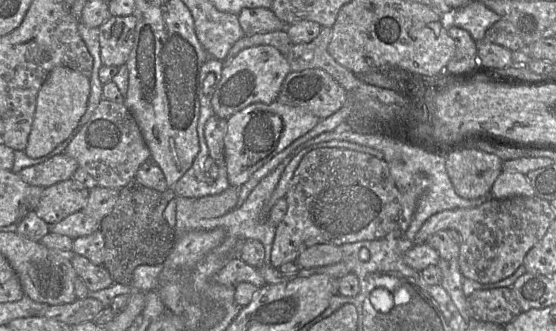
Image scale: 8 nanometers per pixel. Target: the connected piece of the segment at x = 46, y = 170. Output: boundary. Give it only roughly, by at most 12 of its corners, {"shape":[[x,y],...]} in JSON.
{"shape":[[62,152],[18,175],[46,188],[71,179],[78,167]]}

